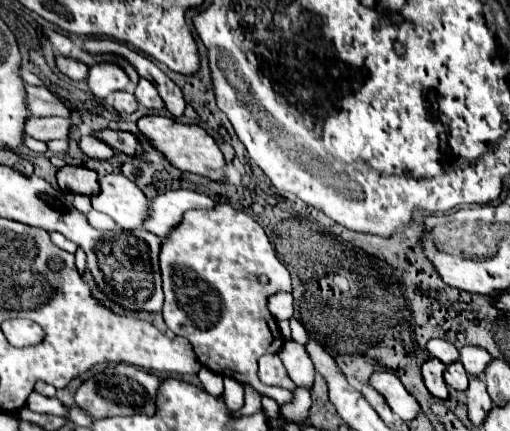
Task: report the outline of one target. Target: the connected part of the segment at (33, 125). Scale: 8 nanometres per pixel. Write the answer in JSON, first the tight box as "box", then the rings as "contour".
{"box":[26,116,70,140],"contour":[[[48,116],[48,118],[30,118],[26,124],[26,134],[36,138],[36,140],[68,140],[70,138],[70,118],[58,118],[58,116]]]}

